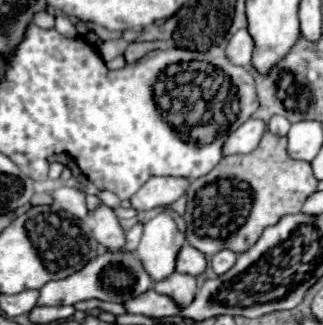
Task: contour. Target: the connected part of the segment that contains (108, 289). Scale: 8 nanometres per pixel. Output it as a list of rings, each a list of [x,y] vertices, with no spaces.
[[[116,250],[116,252],[104,252],[90,260],[82,270],[74,272],[68,278],[52,280],[40,288],[40,306],[72,306],[82,300],[104,300],[104,302],[116,302],[124,304],[128,298],[136,298],[136,294],[144,294],[144,290],[152,288],[152,278],[148,278],[148,272],[144,266],[140,266],[140,260],[130,250]]]

